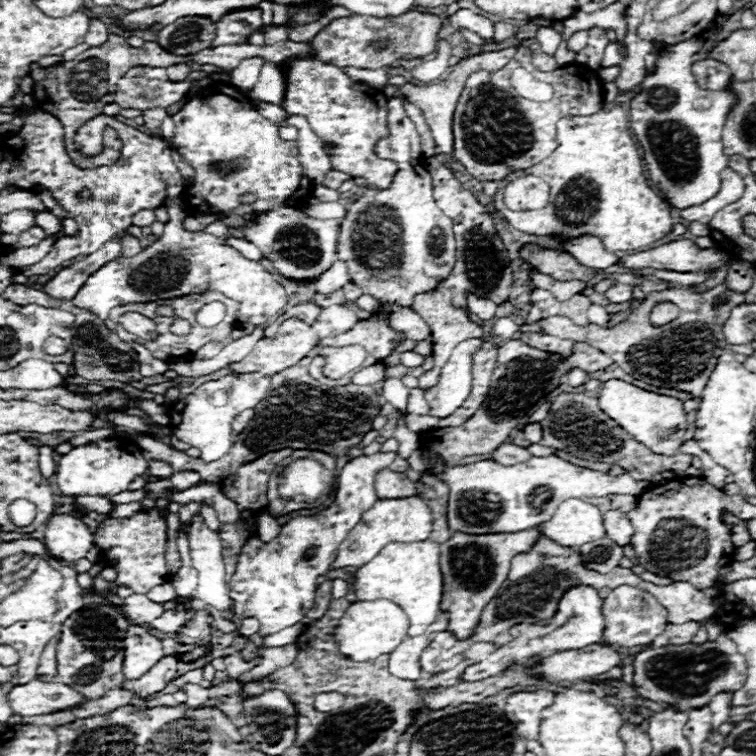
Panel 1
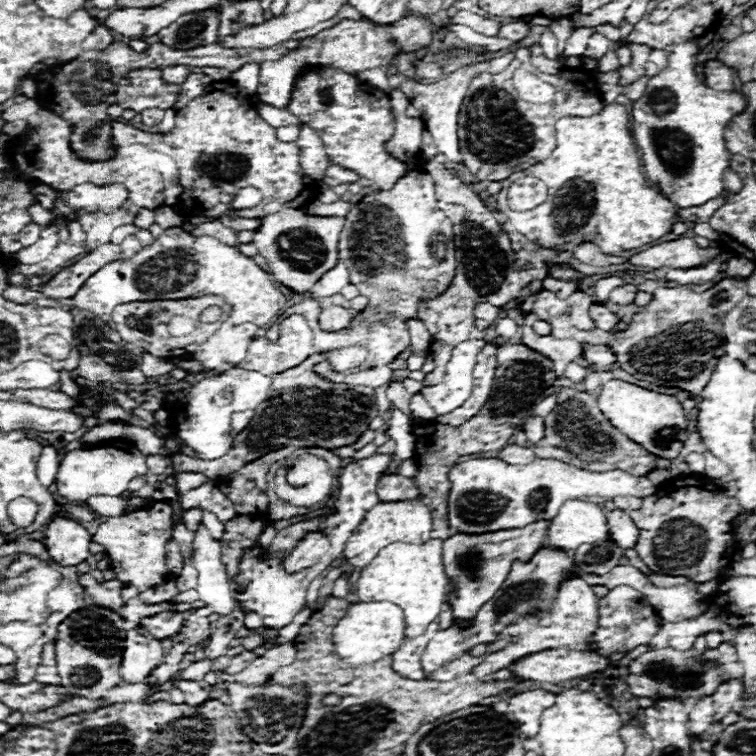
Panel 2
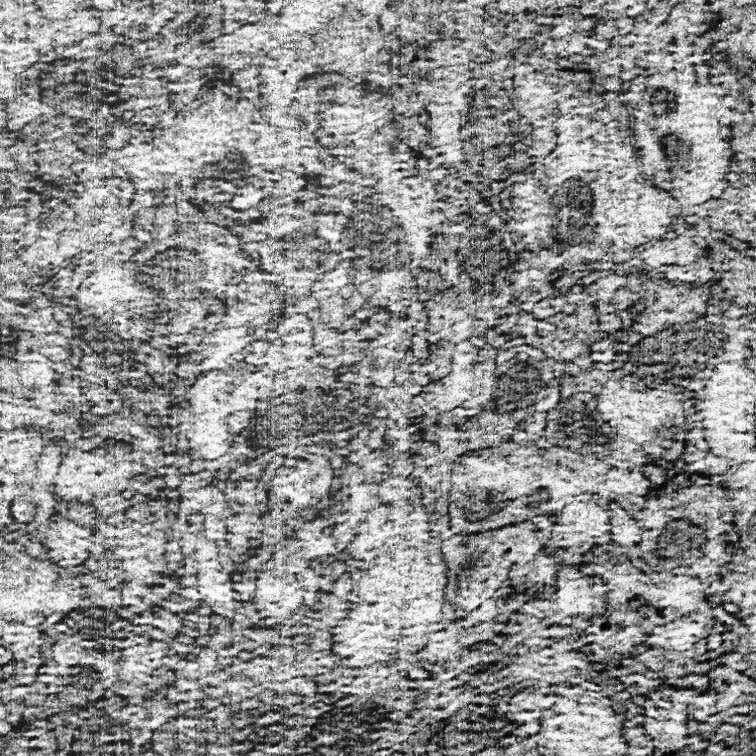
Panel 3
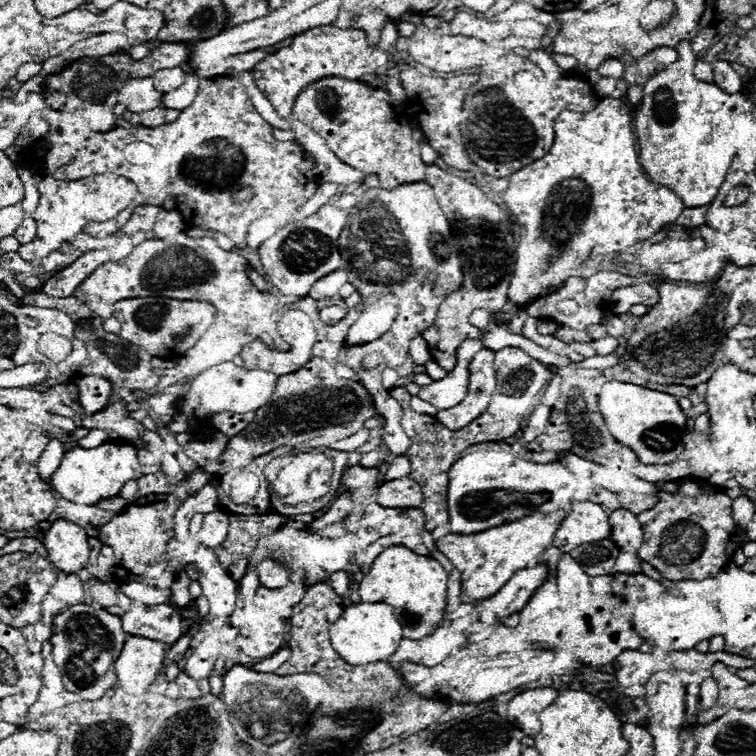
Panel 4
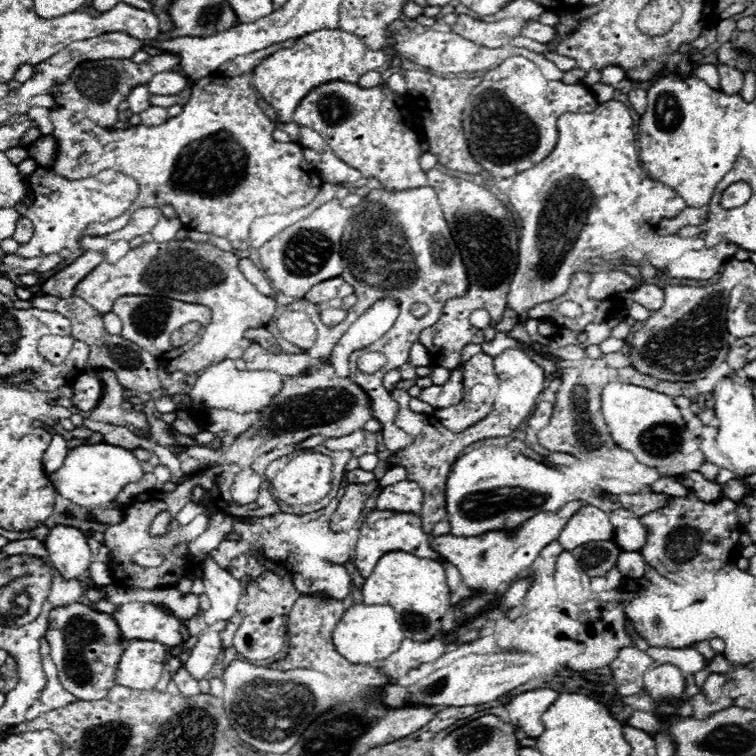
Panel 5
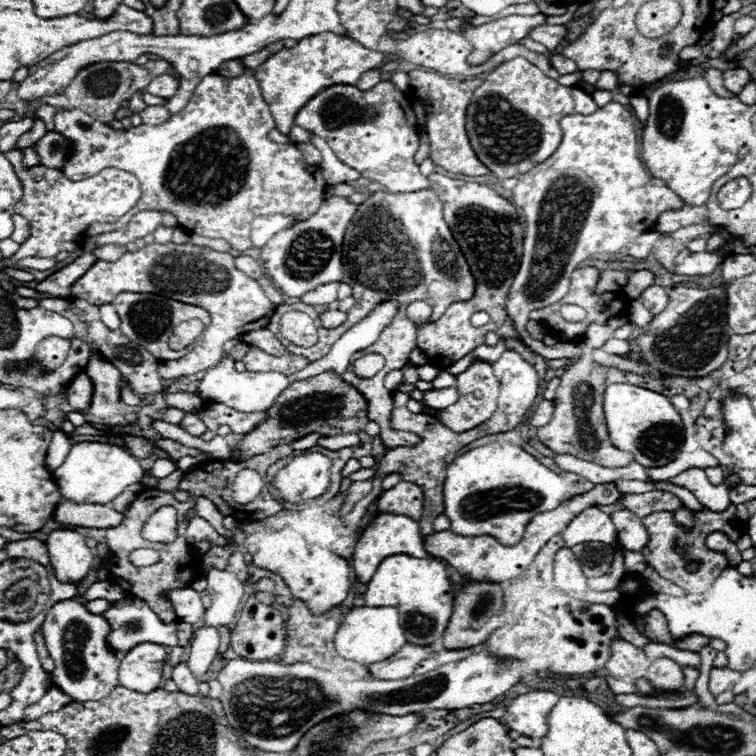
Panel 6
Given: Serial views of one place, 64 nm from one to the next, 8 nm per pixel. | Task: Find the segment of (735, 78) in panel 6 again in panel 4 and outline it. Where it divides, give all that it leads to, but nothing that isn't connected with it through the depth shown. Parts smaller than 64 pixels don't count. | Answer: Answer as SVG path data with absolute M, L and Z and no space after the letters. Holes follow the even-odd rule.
M714 62L714 84L720 86L722 90L728 92L740 92L742 90L742 80L740 76L732 70L732 66L728 62Z

